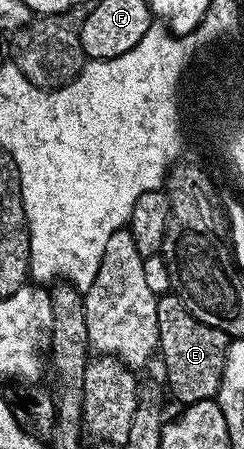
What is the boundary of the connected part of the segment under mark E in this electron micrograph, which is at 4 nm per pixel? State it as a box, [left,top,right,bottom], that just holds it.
[156,292,228,404]

